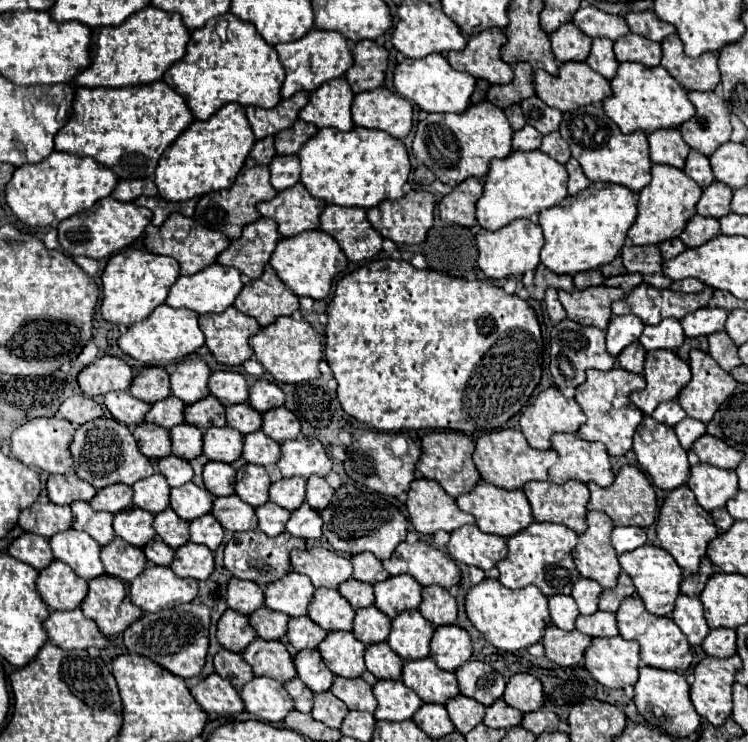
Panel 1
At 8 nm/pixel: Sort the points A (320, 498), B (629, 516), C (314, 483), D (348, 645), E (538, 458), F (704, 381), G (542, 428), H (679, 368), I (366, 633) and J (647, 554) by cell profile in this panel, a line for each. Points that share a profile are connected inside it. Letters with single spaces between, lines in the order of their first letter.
A C
B
D
E
F
G
H
I
J

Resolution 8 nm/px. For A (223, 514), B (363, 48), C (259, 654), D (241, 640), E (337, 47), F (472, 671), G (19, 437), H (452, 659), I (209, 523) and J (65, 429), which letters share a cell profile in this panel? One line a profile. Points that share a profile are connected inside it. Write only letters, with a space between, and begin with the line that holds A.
A
B
C
D
E
F
G J
H
I

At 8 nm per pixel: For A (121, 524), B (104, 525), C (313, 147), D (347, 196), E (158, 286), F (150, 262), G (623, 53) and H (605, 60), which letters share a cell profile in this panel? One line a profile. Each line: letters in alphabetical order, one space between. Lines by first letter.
A
B
C D
E F
G
H

